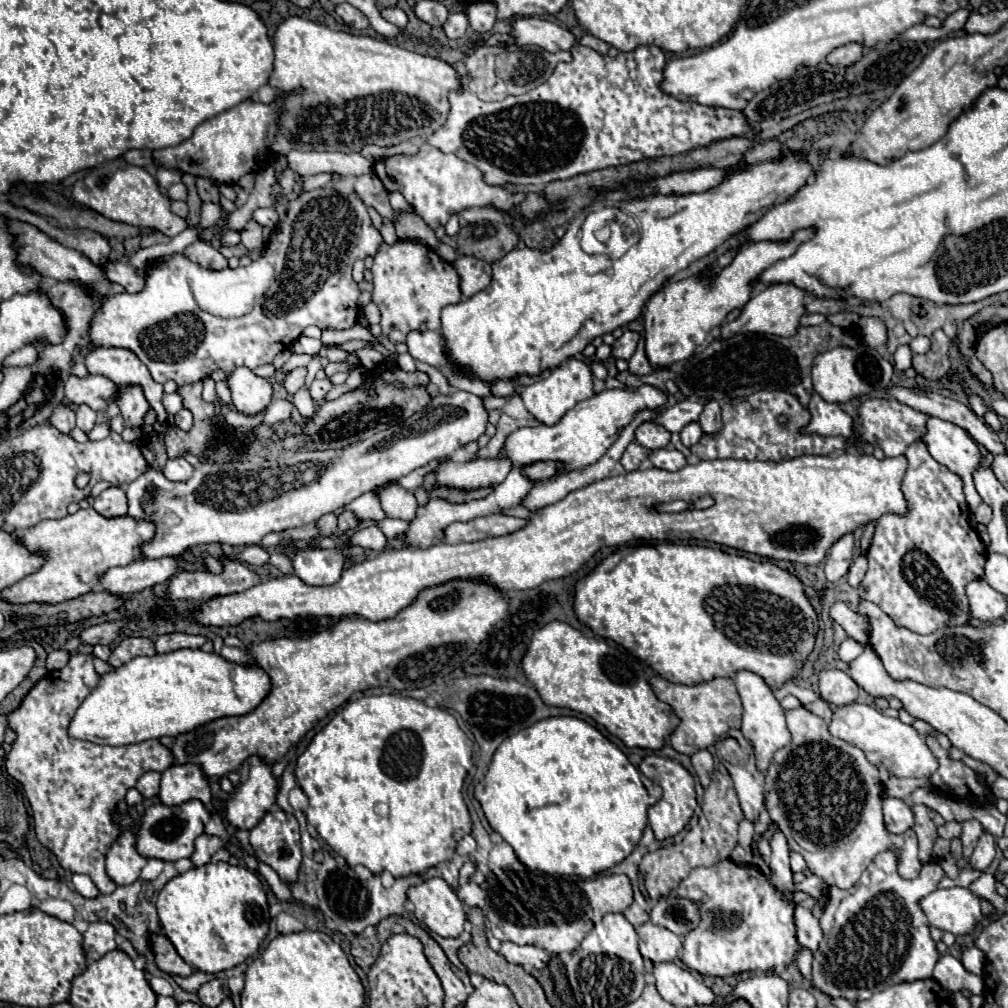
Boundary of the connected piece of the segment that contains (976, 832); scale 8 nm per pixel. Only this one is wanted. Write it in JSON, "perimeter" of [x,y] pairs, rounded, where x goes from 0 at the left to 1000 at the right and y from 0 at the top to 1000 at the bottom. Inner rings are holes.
{"perimeter":[[[970,813],[954,815],[954,829],[952,829],[952,833],[954,833],[954,847],[956,847],[958,853],[964,849],[964,845],[968,841],[970,831],[972,831],[974,825],[976,825],[976,821],[974,821],[974,817]]]}

